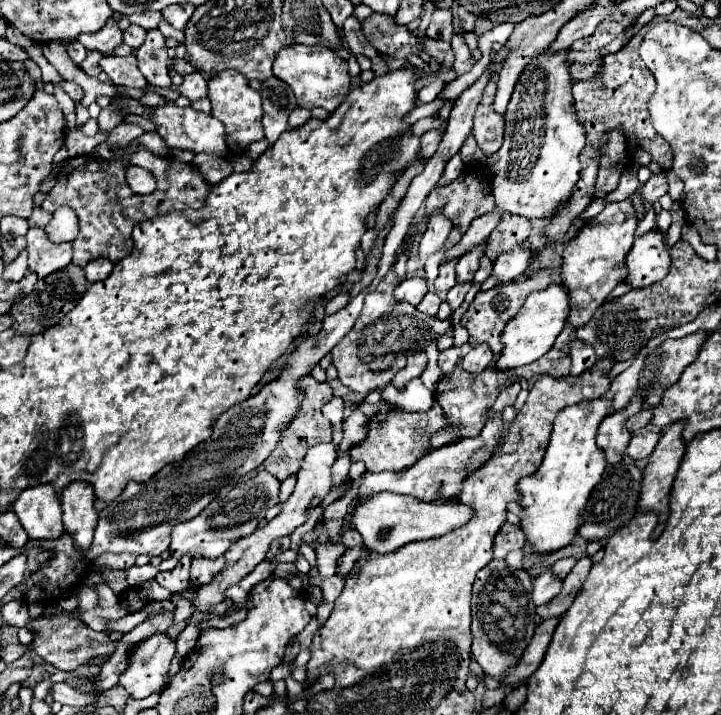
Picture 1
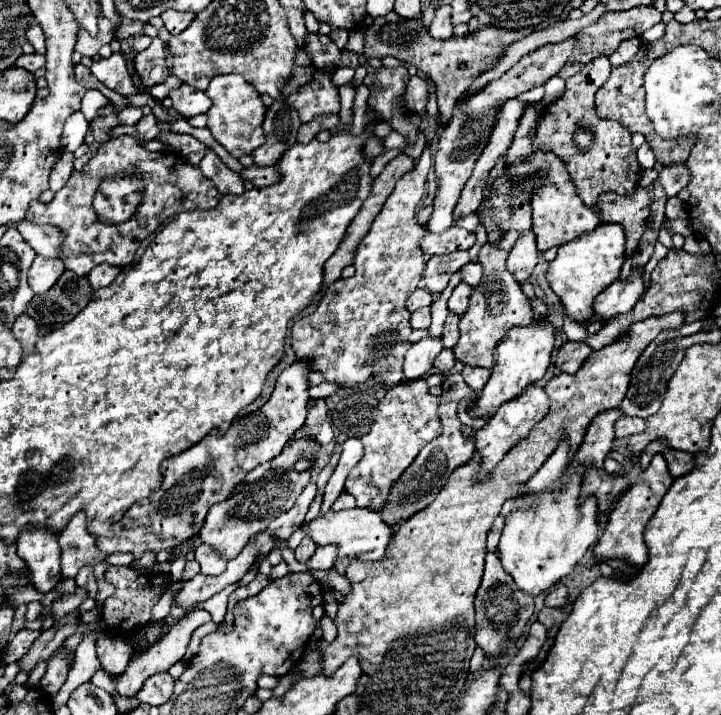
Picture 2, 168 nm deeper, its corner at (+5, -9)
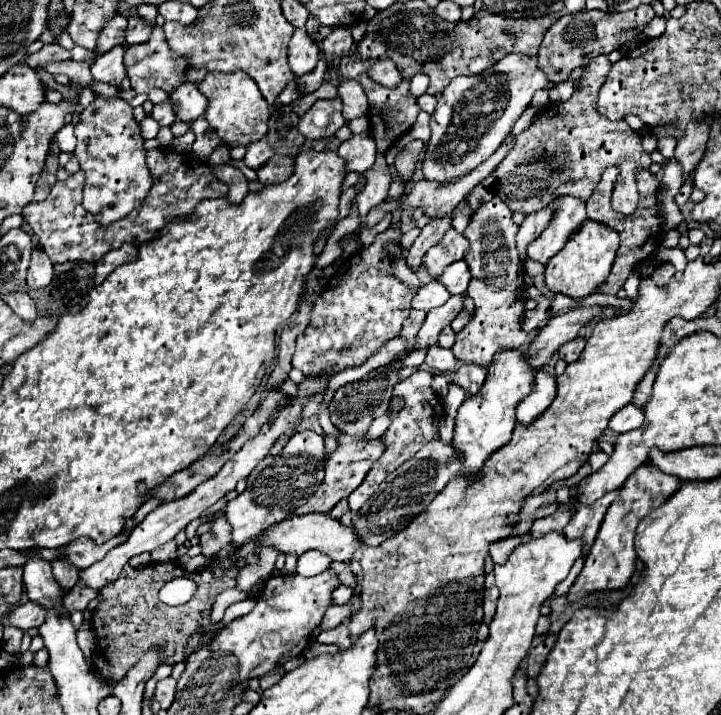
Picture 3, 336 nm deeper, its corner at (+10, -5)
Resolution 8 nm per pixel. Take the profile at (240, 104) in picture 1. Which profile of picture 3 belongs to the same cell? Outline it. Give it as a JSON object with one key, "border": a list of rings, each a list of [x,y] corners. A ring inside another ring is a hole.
{"border":[[[208,72],[206,78],[198,84],[198,90],[208,98],[204,118],[230,148],[248,146],[268,132],[270,106],[262,98],[262,94],[258,94],[258,86],[246,72],[234,72],[234,74]]]}

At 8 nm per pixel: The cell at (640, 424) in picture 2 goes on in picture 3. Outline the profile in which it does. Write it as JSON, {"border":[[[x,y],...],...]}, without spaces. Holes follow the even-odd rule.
{"border":[[[628,404],[628,406],[624,406],[622,410],[618,410],[610,418],[608,428],[614,430],[614,432],[618,432],[618,434],[622,434],[622,432],[628,432],[632,428],[638,428],[642,424],[642,420],[644,420],[642,410],[638,410],[634,404]]]}

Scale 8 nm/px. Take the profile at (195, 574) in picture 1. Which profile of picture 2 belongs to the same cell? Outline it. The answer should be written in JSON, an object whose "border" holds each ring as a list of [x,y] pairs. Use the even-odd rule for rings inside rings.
{"border":[[[201,544],[195,548],[195,560],[199,562],[201,566],[201,574],[207,574],[207,576],[217,576],[225,570],[225,560],[219,558],[209,546]]]}

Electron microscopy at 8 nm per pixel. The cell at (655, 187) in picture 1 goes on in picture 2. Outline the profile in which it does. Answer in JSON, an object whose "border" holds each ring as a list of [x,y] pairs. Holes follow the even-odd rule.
{"border":[[[677,164],[677,166],[665,166],[659,172],[657,182],[661,184],[663,192],[667,198],[673,198],[679,190],[683,190],[689,184],[689,172],[685,168],[685,164]]]}

